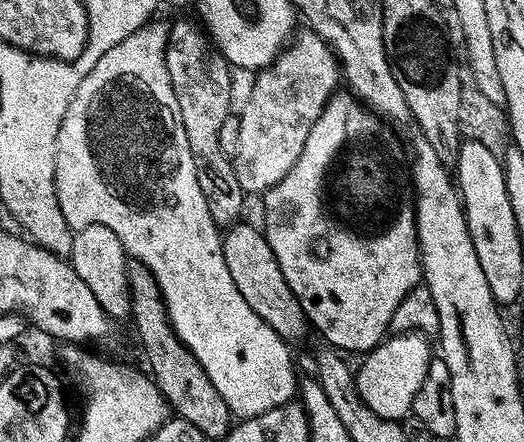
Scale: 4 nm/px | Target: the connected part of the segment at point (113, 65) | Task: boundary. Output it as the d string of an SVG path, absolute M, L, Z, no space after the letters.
M147 22L143 28L137 28L124 42L112 46L102 57L88 70L86 77L78 83L78 88L70 100L68 110L62 119L62 125L56 138L56 154L54 155L54 185L58 195L58 205L64 214L71 230L87 228L93 224L108 226L116 238L120 238L122 248L127 257L139 260L148 271L154 275L157 291L160 293L163 304L166 305L166 317L169 318L174 333L182 339L182 343L190 349L190 352L200 362L200 366L208 374L212 386L224 398L224 402L230 407L231 413L239 417L249 418L267 412L270 408L279 407L291 399L294 392L294 368L290 365L290 352L286 348L258 348L262 340L263 329L250 328L245 332L242 329L242 316L238 313L240 304L240 290L236 290L236 282L232 282L232 274L228 274L228 266L224 266L224 254L222 253L222 236L219 225L214 223L212 214L208 214L208 202L204 202L204 193L200 191L200 182L196 182L196 162L192 162L192 150L188 150L188 138L184 134L184 126L178 121L178 113L174 107L174 95L172 86L168 82L166 70L166 34L167 25Z

